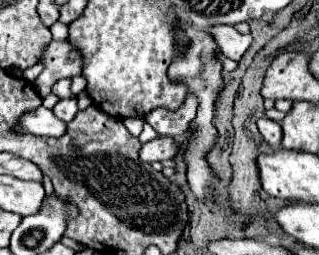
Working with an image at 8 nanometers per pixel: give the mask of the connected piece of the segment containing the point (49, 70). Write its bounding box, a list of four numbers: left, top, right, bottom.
[35,41,81,97]

